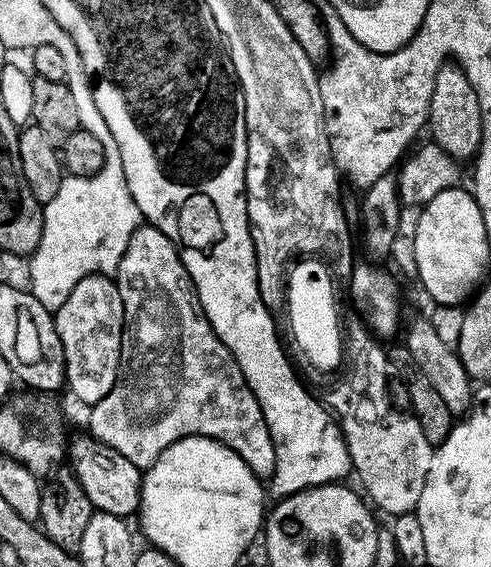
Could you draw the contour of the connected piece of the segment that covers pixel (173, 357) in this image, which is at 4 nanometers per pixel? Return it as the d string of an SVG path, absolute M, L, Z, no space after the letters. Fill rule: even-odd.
M143 223L133 232L127 243L127 251L123 251L123 259L119 259L115 280L119 287L119 295L123 295L123 315L125 316L125 326L121 336L121 367L117 370L115 387L111 387L107 396L99 399L99 403L88 410L88 432L91 436L97 441L105 443L107 447L119 451L119 455L123 455L123 459L131 459L131 463L135 463L135 467L139 467L142 471L153 465L155 459L159 459L159 455L167 447L171 447L171 443L184 437L209 437L221 445L226 445L231 451L235 451L239 455L239 459L243 459L243 463L247 463L249 470L258 479L272 477L275 467L275 447L267 423L263 419L263 411L259 407L247 379L243 379L243 371L239 371L239 363L235 363L231 351L227 351L227 347L219 339L219 335L215 335L211 323L205 318L205 313L197 298L197 289L193 286L193 277L189 272L189 266L183 260L177 246L171 239L167 239L167 235L163 235L163 231L159 231L153 225Z

